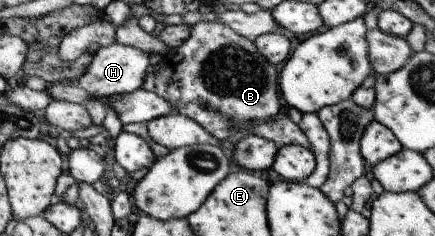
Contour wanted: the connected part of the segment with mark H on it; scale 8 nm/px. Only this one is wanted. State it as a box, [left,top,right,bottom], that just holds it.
[78,43,150,99]

